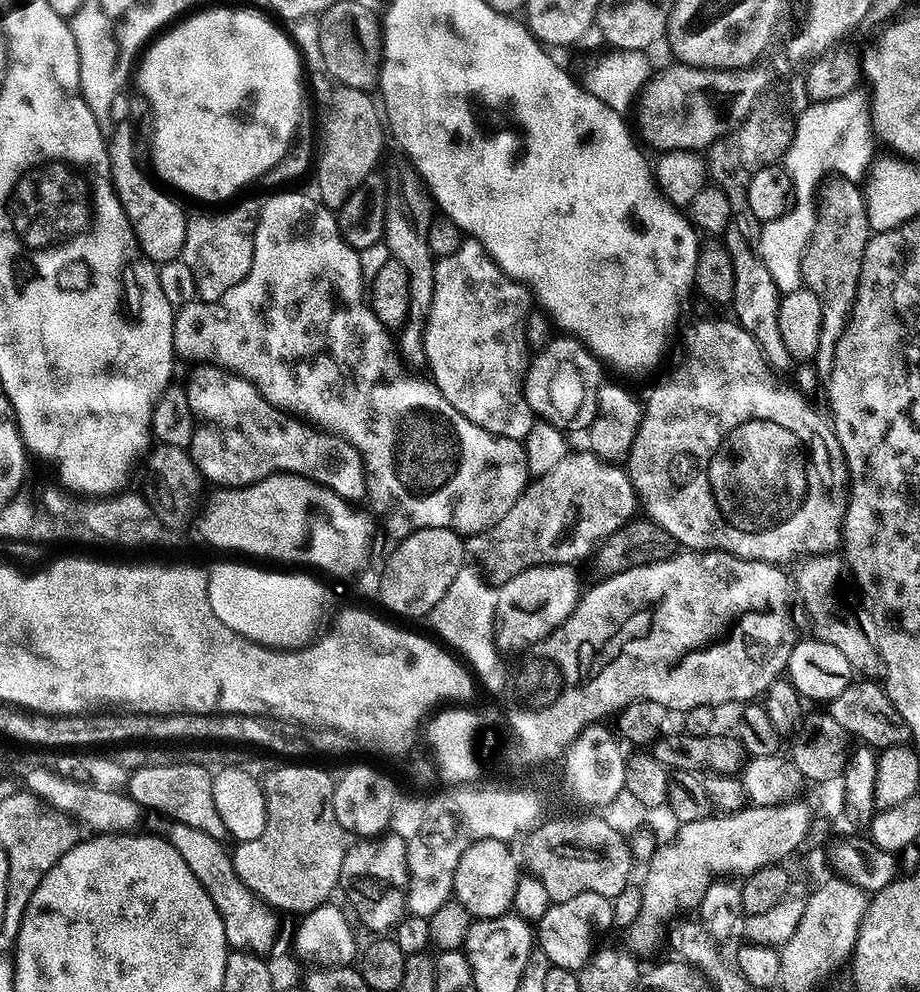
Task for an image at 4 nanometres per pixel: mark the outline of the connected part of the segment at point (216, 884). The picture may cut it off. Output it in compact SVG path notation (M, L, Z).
M177 824L167 825L166 838L182 854L186 866L194 873L194 878L202 882L202 890L210 894L210 902L218 910L222 918L222 926L226 930L226 942L229 949L244 949L257 954L268 954L268 951L276 944L276 935L280 932L280 920L277 909L274 909L267 901L260 899L252 893L240 879L236 877L236 871L232 865L232 857L226 851L221 841L210 838L210 834L202 834L202 830L194 830L194 826Z

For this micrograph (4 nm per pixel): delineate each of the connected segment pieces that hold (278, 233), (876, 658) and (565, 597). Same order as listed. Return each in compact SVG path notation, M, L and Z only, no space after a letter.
M280 190L260 206L260 217L256 223L254 234L254 258L250 262L250 270L238 286L230 286L222 298L214 302L204 302L197 298L191 304L184 304L175 313L174 330L172 331L172 351L177 357L184 360L193 360L196 366L213 364L218 368L225 368L235 376L246 378L270 402L289 416L297 417L323 432L334 434L354 446L364 460L364 475L368 477L367 503L372 503L371 511L384 523L388 536L392 542L405 540L412 532L423 528L445 528L460 533L461 537L469 538L475 532L487 533L514 507L514 502L524 493L530 483L530 473L527 464L527 451L523 443L510 438L502 438L474 426L470 418L458 414L450 402L446 402L444 395L433 384L431 379L420 376L408 376L409 369L402 359L397 341L393 333L385 328L374 314L371 303L366 299L366 272L360 265L361 253L352 248L340 237L340 222L337 213L326 205L321 204L315 195L307 196L304 192L296 190Z
M829 554L826 556L815 556L808 558L803 561L804 564L800 568L800 573L794 576L794 584L798 589L798 594L804 598L805 602L808 603L808 614L812 618L812 624L816 627L814 632L815 639L821 640L822 642L830 642L830 646L835 646L842 655L846 658L846 662L850 662L850 666L857 673L860 674L872 674L872 671L881 667L880 654L876 651L876 645L873 637L866 629L860 625L860 620L856 617L856 612L839 596L838 593L844 588L844 576L846 580L846 564L839 555Z
M543 564L505 579L497 598L495 636L522 636L522 630L512 628L530 628L528 636L534 645L561 628L580 603L582 587L576 571L570 564Z

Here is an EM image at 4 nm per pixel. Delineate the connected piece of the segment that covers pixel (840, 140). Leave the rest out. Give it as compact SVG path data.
M867 91L847 92L842 94L842 98L817 100L807 106L809 108L801 116L795 117L796 129L782 161L792 178L794 203L778 218L763 221L756 237L756 249L762 262L766 262L766 270L770 270L770 278L774 278L774 286L782 294L802 287L800 255L806 250L814 230L818 185L829 174L859 181L874 158L872 106Z

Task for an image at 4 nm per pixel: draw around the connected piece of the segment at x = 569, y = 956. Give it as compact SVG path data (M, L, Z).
M578 894L575 898L566 898L566 902L551 904L535 925L534 936L553 968L579 973L594 955L596 932L612 927L612 901L602 894Z

